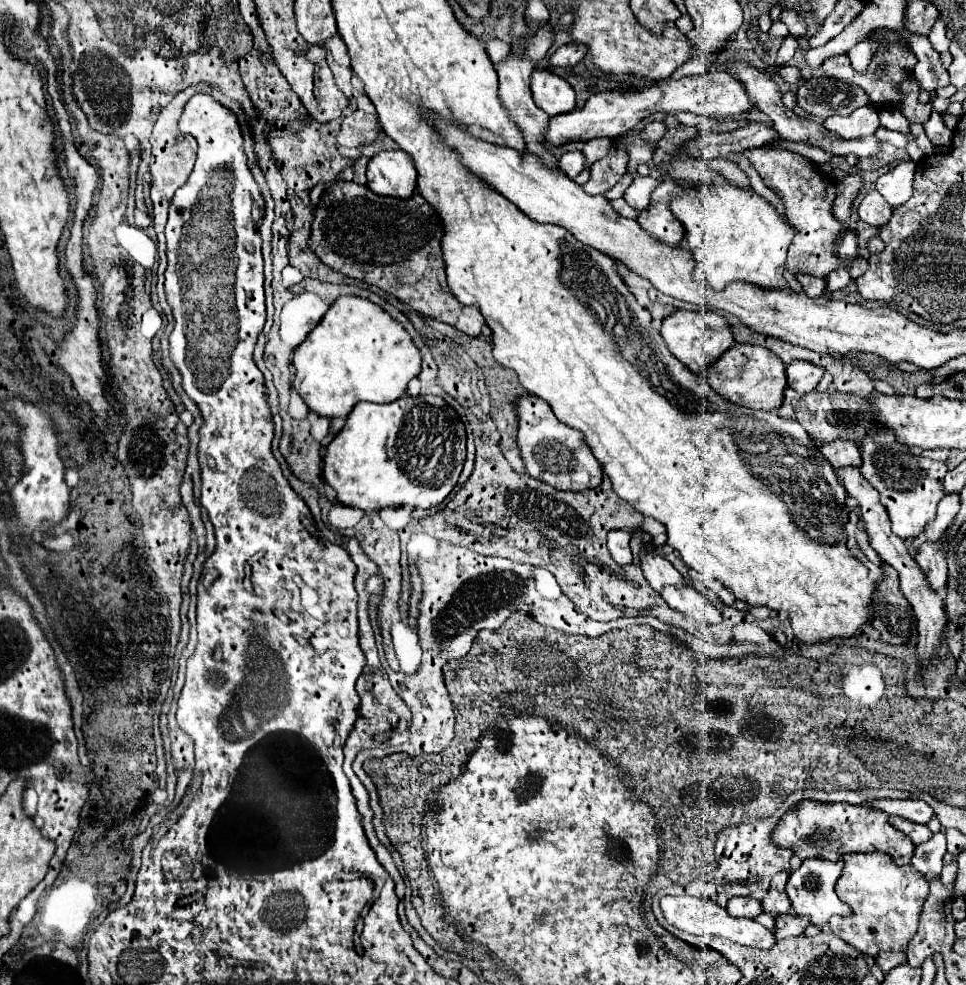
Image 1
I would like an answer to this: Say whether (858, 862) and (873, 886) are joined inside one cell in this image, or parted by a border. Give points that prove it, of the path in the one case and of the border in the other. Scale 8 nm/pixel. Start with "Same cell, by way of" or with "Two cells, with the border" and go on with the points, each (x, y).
Same cell, by way of (873, 872)

